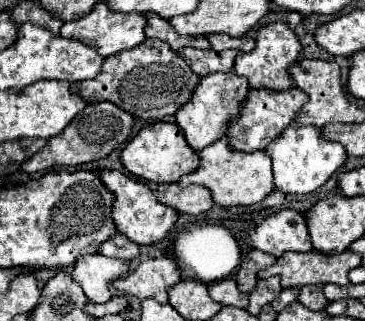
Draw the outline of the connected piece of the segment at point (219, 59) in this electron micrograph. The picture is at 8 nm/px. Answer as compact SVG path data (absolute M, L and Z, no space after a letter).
M185 47L179 51L179 55L187 59L189 67L199 77L205 77L209 73L219 73L219 71L231 71L237 53L239 51L235 49L215 53L211 49L195 49L195 47Z

